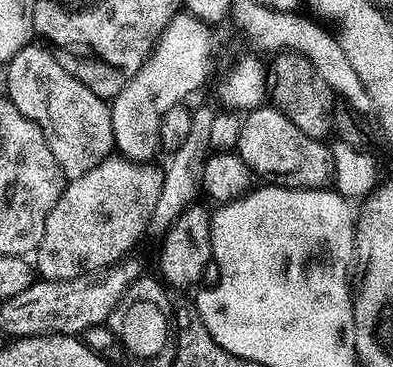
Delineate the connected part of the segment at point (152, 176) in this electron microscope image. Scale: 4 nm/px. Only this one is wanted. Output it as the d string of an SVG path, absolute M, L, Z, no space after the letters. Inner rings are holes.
M113 154L99 162L95 170L87 170L87 174L68 181L59 202L47 214L41 246L35 253L40 279L70 280L126 259L137 239L148 233L151 213L159 203L165 174L155 165Z

